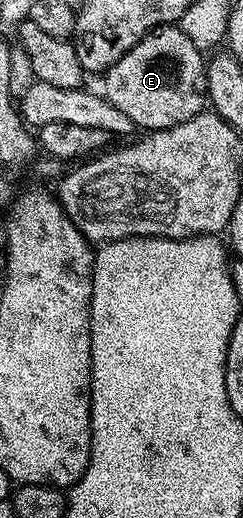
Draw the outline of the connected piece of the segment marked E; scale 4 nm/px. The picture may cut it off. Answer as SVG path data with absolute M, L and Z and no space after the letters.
M177 24L159 25L106 70L104 96L139 130L176 127L203 112L207 104L206 66L203 50L195 47Z

